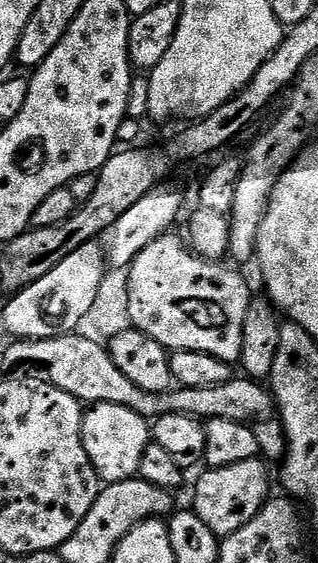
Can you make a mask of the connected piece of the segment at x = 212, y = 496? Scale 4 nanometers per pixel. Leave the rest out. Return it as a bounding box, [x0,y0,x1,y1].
[192,459,270,539]

